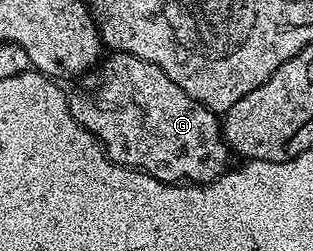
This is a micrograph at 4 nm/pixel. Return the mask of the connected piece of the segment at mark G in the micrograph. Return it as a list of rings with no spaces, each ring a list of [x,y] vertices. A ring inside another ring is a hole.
[[[113,51],[111,54],[105,55],[103,59],[97,63],[96,67],[85,72],[83,76],[75,81],[76,84],[67,93],[68,105],[70,106],[70,114],[81,124],[90,135],[95,136],[101,144],[104,145],[104,151],[107,152],[110,159],[121,168],[131,168],[137,172],[145,172],[147,176],[153,176],[161,180],[163,184],[209,184],[218,179],[223,172],[229,171],[228,156],[230,157],[230,149],[222,135],[222,120],[215,112],[211,112],[206,106],[199,104],[194,98],[190,98],[190,94],[186,94],[186,90],[182,90],[182,86],[175,84],[157,64],[149,60],[143,60],[137,56],[132,56],[129,52]]]

